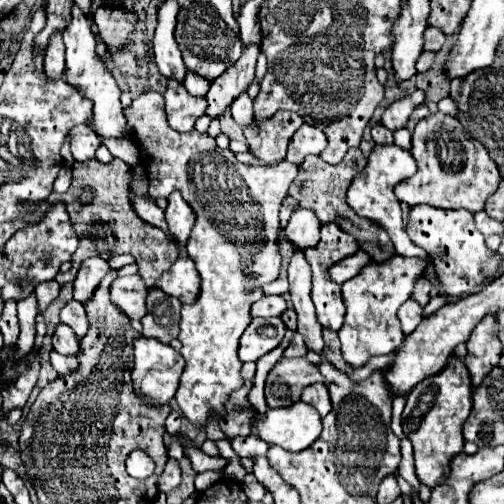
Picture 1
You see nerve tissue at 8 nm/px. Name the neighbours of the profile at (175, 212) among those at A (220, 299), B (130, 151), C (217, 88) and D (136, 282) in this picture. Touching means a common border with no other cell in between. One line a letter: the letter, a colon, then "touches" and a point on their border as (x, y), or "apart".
A: touches (191, 207)
B: apart
C: apart
D: apart

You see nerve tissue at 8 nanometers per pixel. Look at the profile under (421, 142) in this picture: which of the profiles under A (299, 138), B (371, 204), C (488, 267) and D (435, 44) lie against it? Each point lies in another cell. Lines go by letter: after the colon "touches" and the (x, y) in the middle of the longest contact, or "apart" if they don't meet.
A: apart
B: touches (405, 180)
C: touches (443, 208)
D: apart

